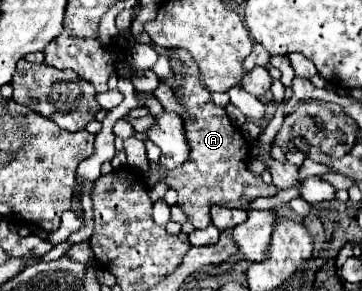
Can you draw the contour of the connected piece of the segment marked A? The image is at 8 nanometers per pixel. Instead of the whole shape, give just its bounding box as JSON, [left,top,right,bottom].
[146,49,276,229]

